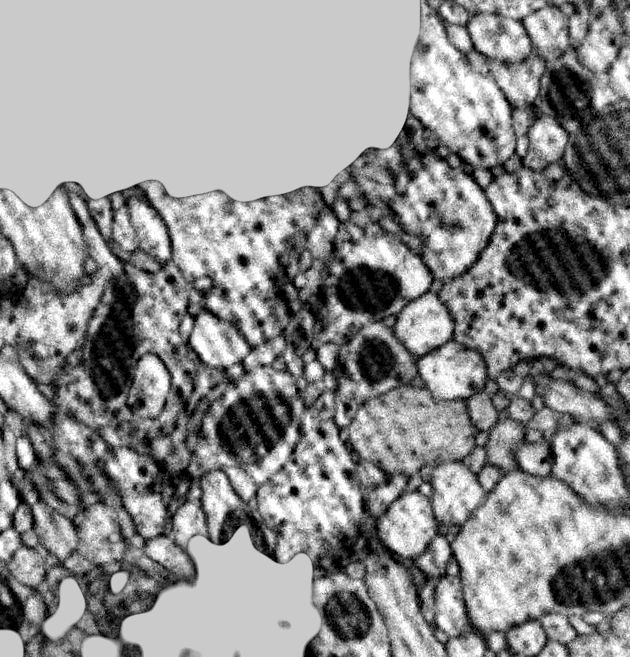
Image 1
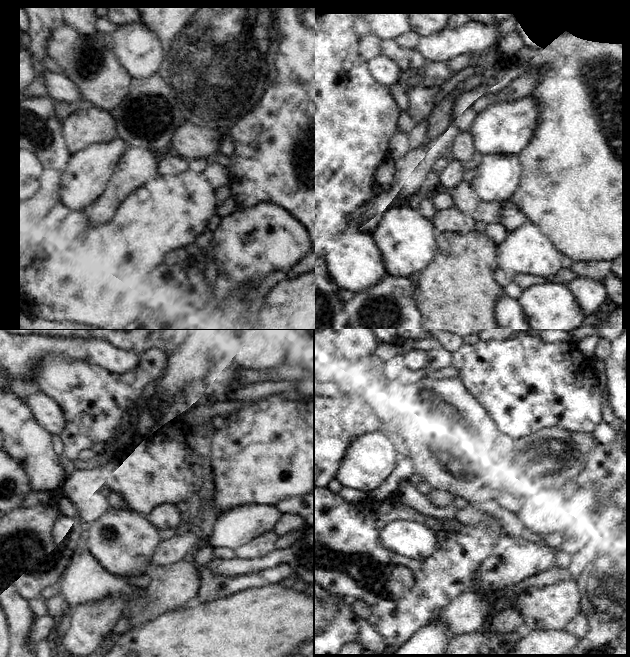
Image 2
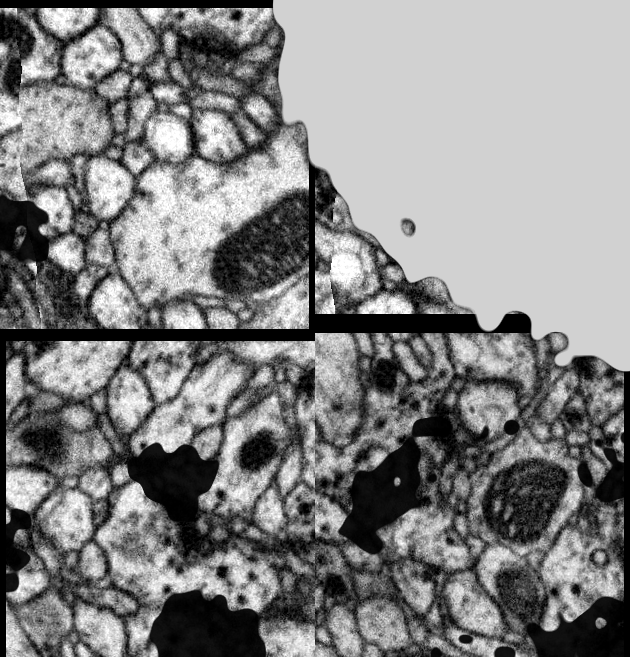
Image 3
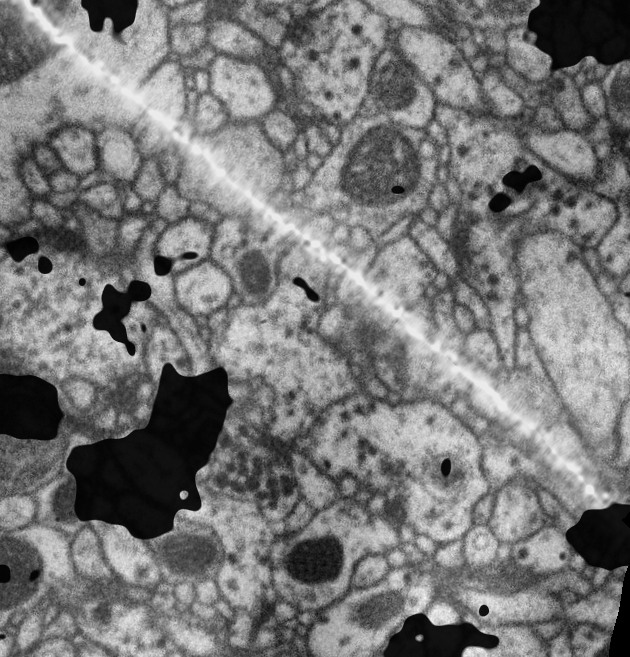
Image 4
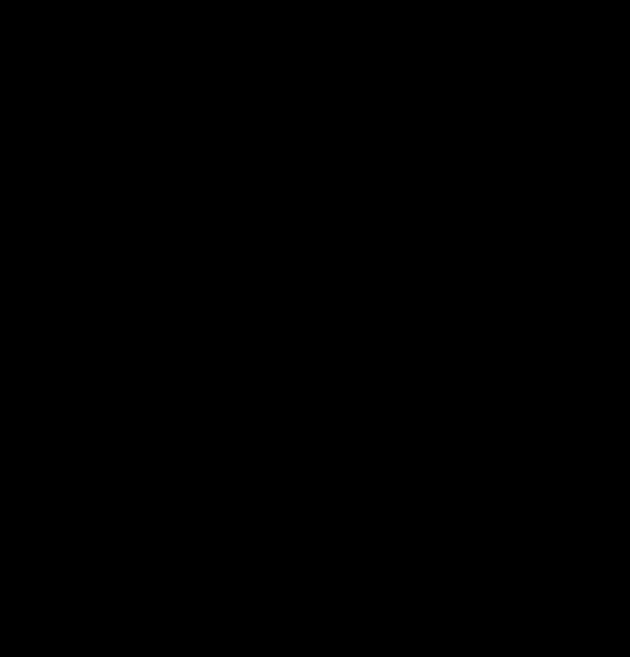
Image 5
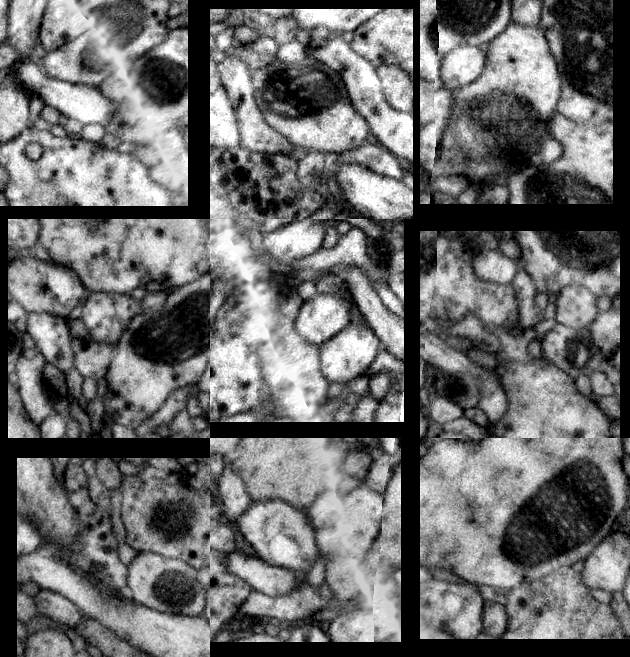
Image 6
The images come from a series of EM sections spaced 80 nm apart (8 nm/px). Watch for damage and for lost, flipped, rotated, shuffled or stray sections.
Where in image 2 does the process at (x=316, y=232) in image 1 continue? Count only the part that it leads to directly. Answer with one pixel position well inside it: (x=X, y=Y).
(x=260, y=347)

